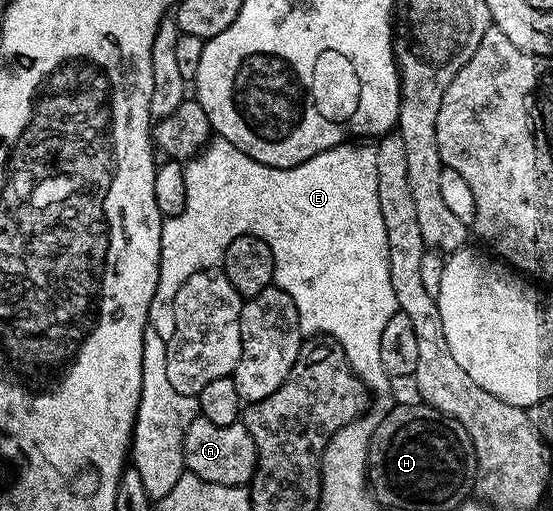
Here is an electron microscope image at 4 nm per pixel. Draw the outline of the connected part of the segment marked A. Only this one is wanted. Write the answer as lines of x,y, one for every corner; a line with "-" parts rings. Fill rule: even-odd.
198,415
191,427
187,427
183,451
186,470
194,473
199,479
207,479
207,483
245,487
253,480
253,472
257,466
255,439
251,439
244,423
215,427
211,419

